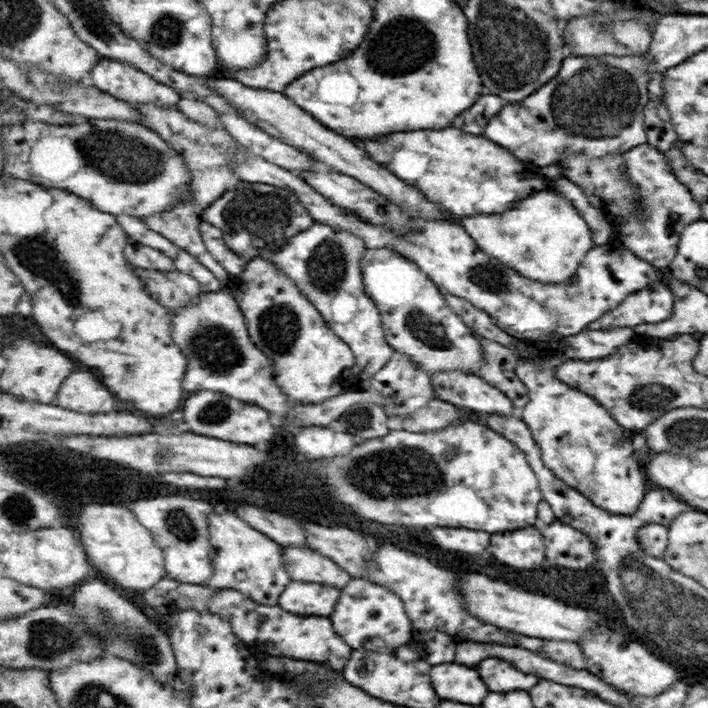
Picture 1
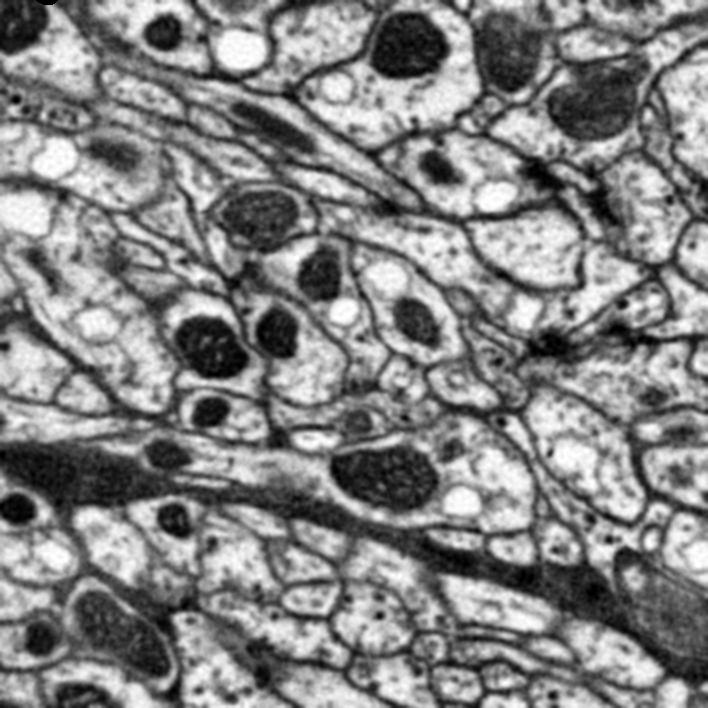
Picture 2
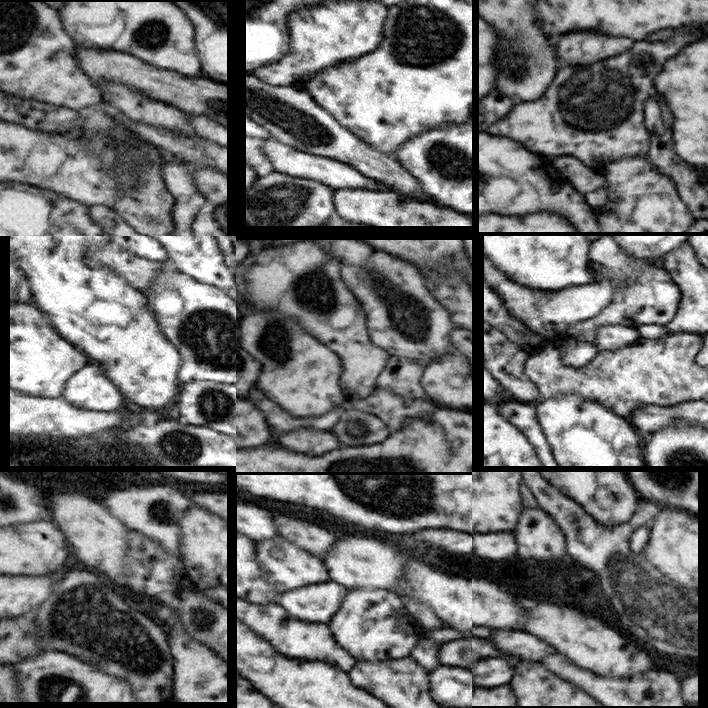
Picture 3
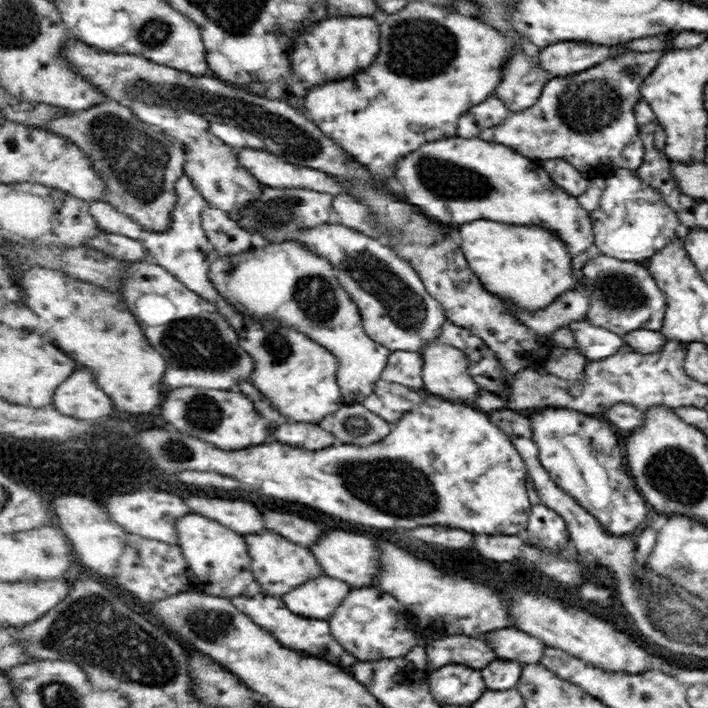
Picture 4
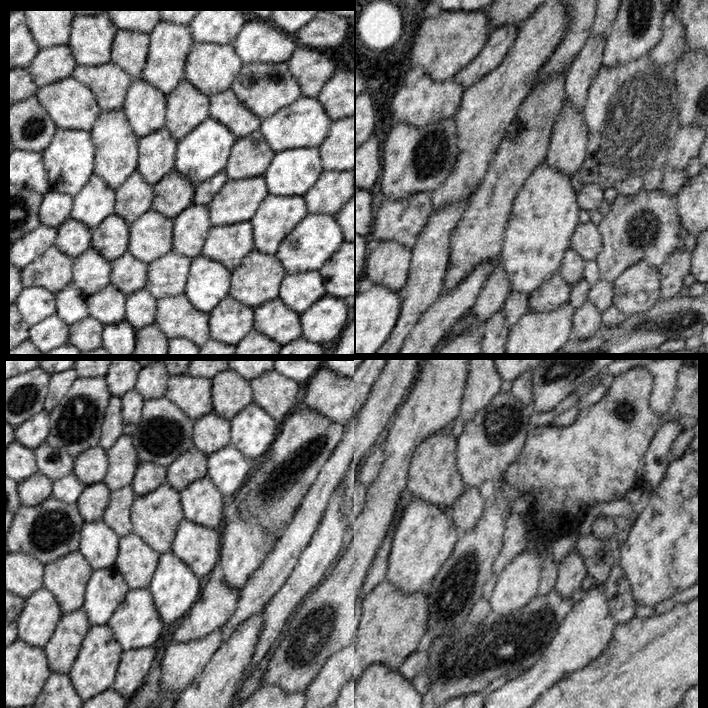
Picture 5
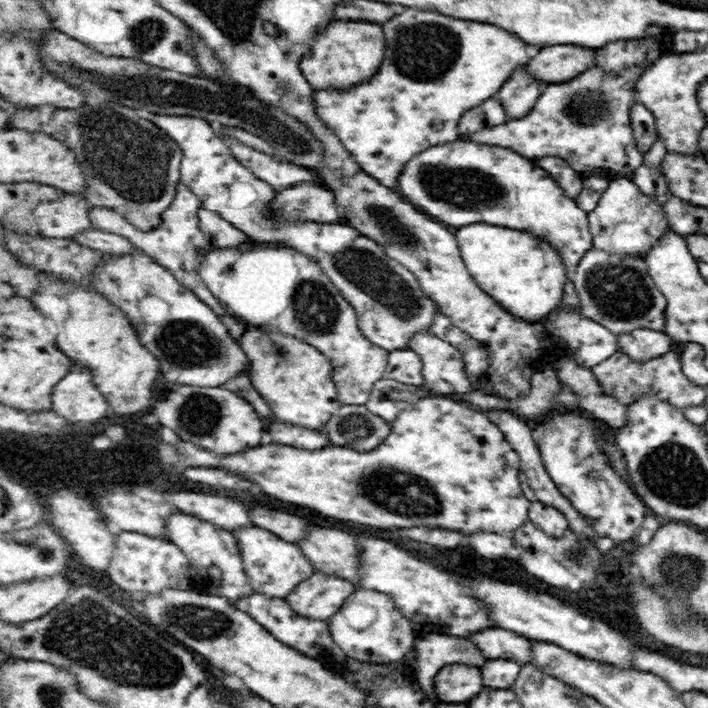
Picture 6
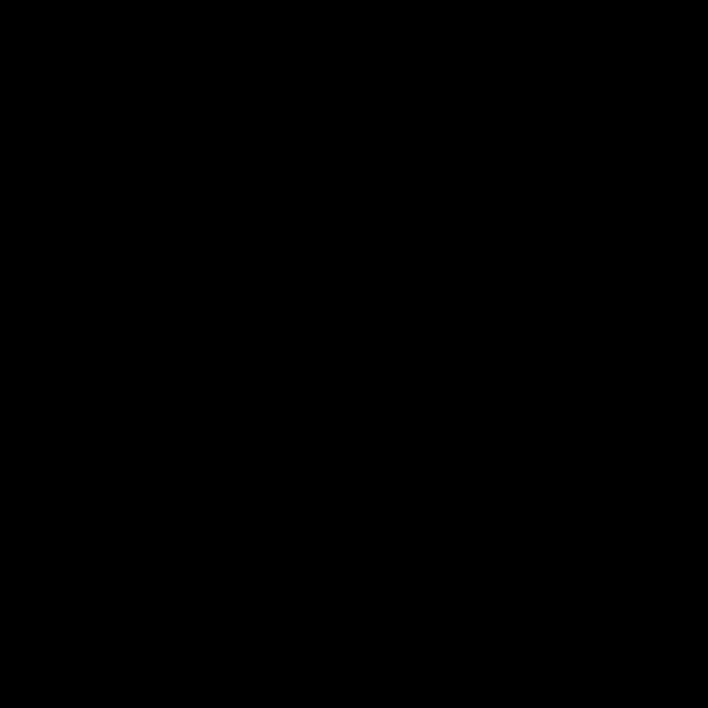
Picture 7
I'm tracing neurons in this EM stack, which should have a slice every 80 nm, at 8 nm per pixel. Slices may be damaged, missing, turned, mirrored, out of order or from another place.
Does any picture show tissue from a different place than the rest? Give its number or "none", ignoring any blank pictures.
5

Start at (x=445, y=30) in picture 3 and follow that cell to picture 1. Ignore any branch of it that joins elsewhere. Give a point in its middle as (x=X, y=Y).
(x=417, y=71)

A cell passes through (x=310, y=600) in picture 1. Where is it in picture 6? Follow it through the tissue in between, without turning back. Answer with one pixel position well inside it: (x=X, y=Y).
(x=321, y=596)

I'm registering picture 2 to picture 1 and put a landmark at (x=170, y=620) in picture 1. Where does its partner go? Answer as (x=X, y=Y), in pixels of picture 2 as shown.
(x=170, y=620)

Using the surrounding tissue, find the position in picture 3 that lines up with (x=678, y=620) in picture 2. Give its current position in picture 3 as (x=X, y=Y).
(x=668, y=617)

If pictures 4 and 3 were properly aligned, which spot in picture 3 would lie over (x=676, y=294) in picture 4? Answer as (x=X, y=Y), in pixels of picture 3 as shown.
(x=688, y=288)

